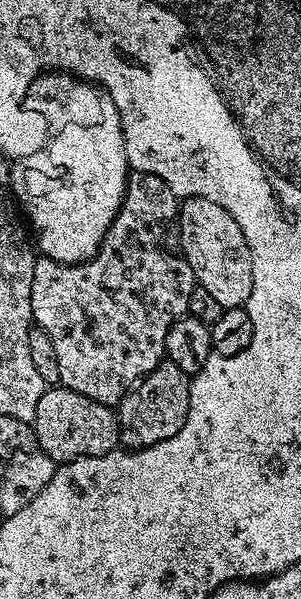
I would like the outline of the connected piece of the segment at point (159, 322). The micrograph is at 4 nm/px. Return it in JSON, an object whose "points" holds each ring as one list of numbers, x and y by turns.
{"points":[[131,173,126,180,126,195,122,197,120,208,94,258,88,259,87,262,64,264,45,256,35,257,32,268,32,312,30,316,37,329,48,332,48,340,52,340,52,348,56,348,56,361,60,363,58,382,67,386,72,392,80,392,80,396,88,396,88,400,96,400,105,406,117,407,124,395,137,386,144,376,148,376,148,372,155,370,166,358,168,328,172,328,172,324,176,324,176,320,187,317,190,309,190,297,196,285,193,270,189,267,186,259,167,250,164,245,166,227,175,221,176,215,179,213,179,205,180,200,174,195,172,188,168,188,168,184,164,184,164,180,160,180,160,176]]}

